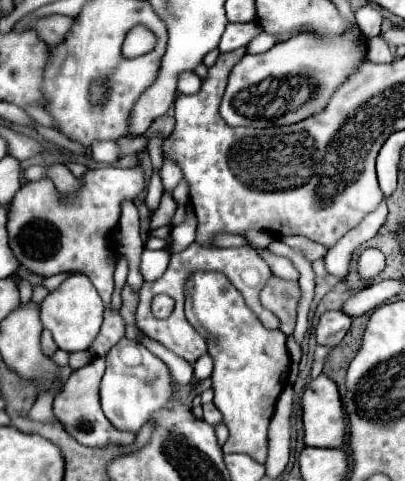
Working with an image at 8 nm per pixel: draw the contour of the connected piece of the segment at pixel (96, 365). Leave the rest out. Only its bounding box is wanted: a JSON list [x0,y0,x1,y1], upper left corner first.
[53,357,135,447]

